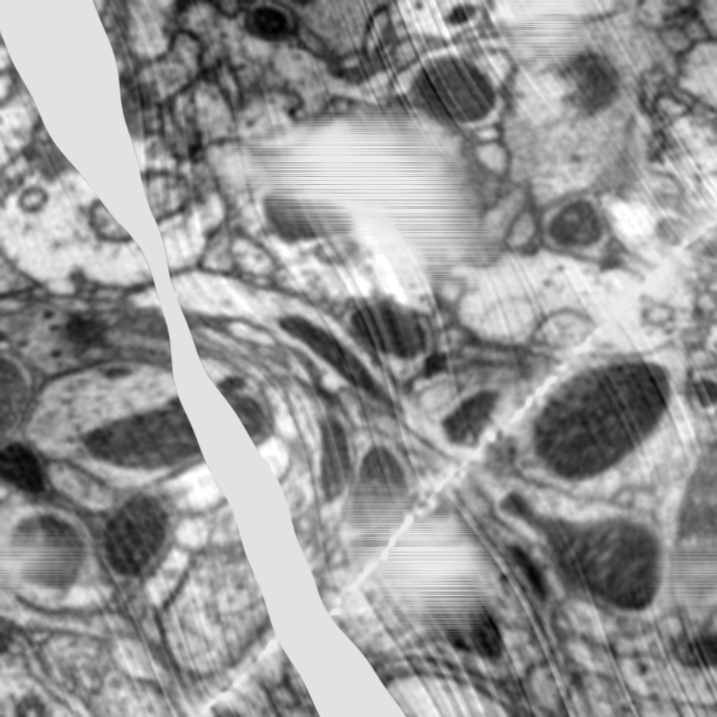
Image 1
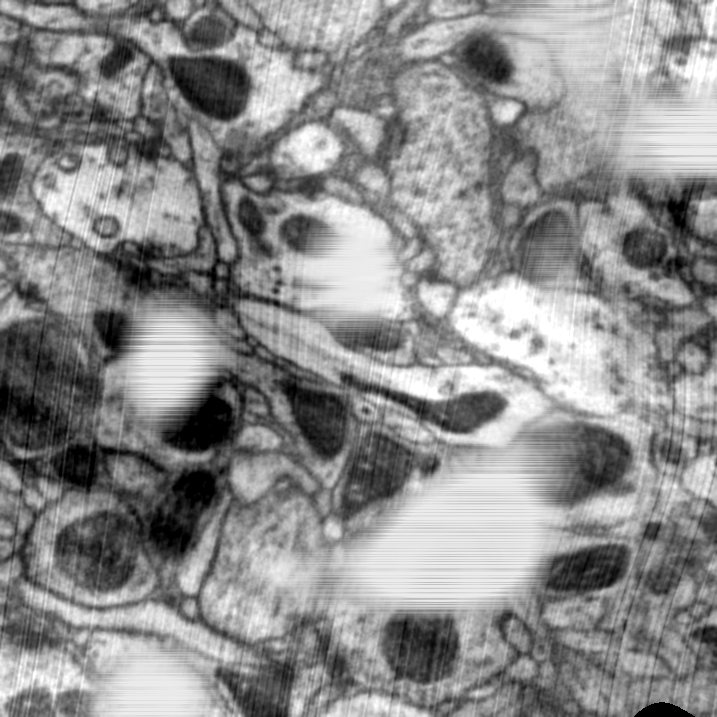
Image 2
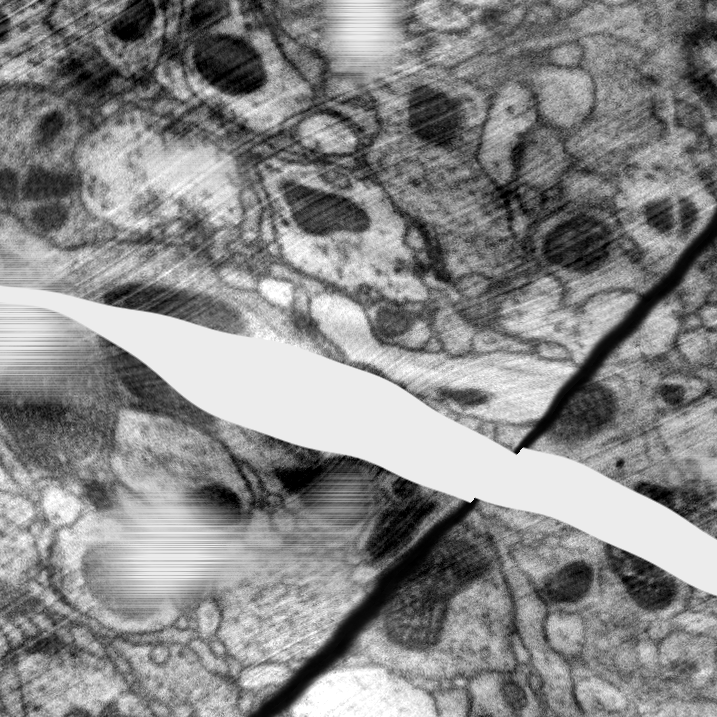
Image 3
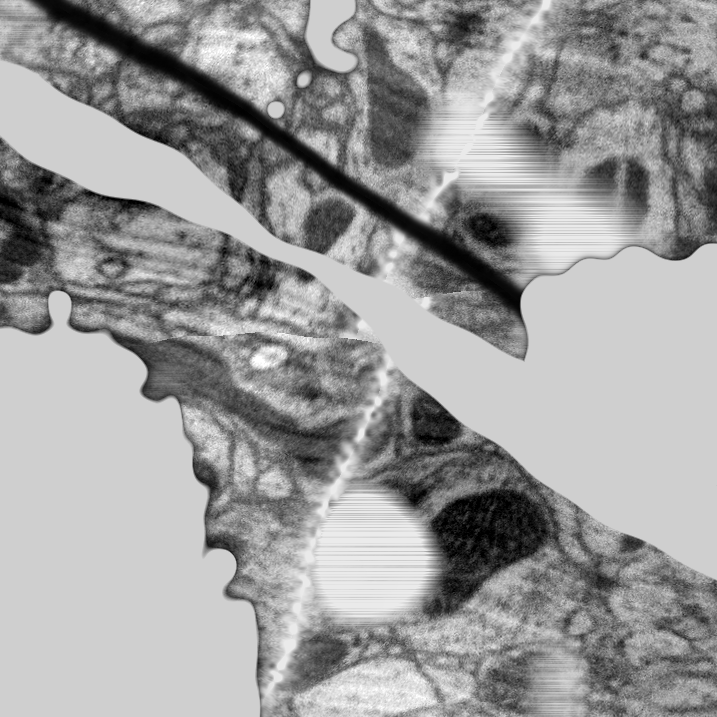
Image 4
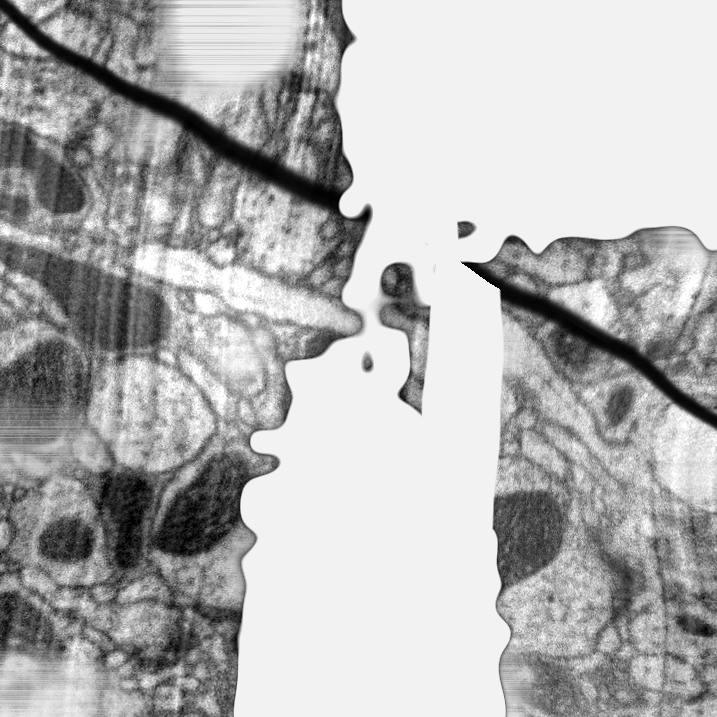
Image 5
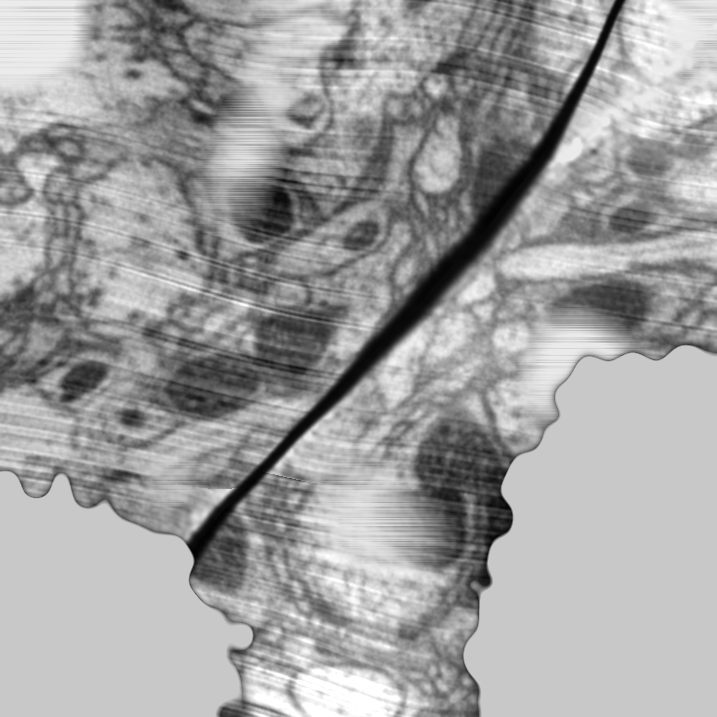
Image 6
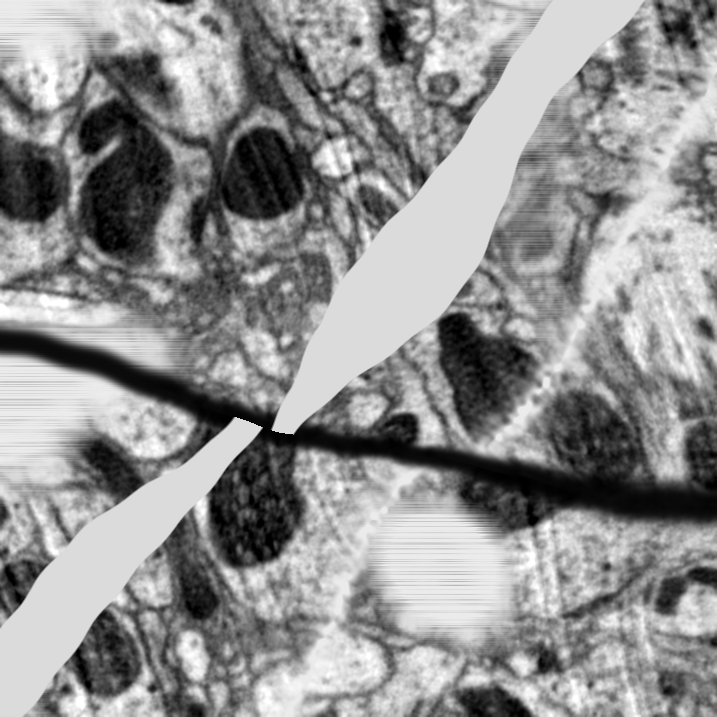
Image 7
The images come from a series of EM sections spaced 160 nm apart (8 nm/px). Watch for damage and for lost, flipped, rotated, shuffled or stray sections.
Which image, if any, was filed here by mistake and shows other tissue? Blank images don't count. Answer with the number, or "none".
none

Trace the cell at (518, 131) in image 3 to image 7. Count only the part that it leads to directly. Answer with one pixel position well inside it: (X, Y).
(468, 32)

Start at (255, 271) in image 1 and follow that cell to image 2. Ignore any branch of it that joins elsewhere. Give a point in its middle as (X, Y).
(205, 155)

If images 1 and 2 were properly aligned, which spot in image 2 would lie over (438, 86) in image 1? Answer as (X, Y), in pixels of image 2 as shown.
(470, 54)

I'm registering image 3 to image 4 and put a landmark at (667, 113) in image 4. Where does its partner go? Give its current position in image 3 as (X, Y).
(711, 160)

